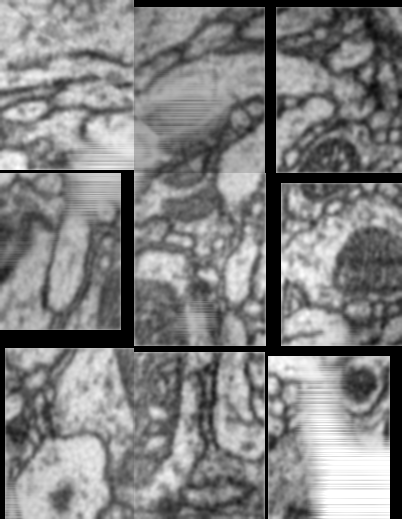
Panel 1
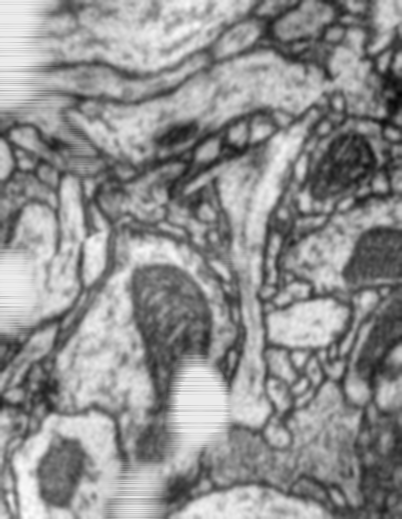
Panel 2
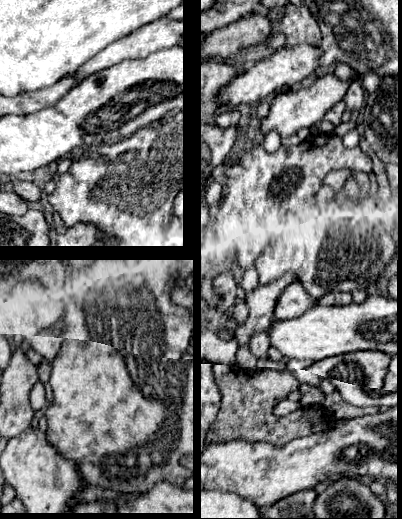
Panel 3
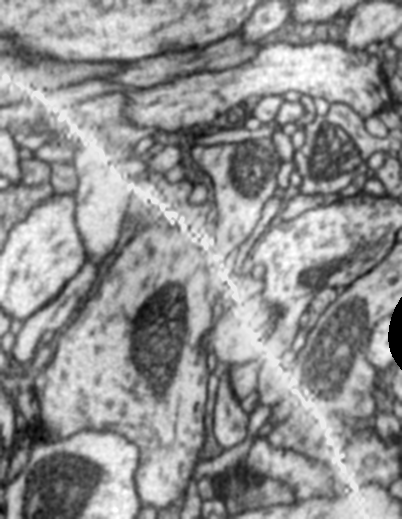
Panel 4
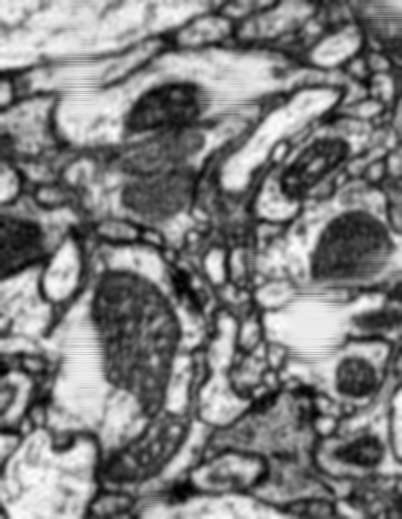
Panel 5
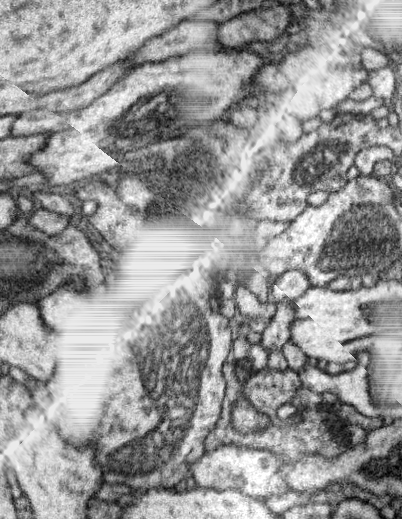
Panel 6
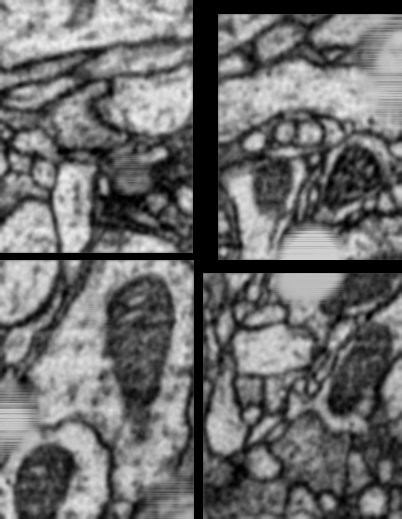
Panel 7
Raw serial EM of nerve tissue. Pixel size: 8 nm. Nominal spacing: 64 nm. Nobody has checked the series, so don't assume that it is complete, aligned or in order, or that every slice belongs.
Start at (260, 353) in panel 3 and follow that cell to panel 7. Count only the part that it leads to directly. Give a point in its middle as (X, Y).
(347, 398)

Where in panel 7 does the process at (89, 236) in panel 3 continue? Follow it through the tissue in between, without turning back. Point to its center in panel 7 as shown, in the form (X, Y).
(158, 199)

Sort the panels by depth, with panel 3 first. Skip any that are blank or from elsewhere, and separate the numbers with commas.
3, 6, 5, 1, 2, 7, 4

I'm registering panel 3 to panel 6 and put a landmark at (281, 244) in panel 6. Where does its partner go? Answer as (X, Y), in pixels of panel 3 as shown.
(275, 255)

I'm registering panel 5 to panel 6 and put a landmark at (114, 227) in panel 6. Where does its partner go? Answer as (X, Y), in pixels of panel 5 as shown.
(95, 209)

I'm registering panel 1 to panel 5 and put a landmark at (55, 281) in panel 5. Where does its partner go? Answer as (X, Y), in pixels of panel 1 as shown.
(55, 292)

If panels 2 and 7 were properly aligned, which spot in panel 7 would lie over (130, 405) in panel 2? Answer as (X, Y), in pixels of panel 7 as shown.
(102, 416)

